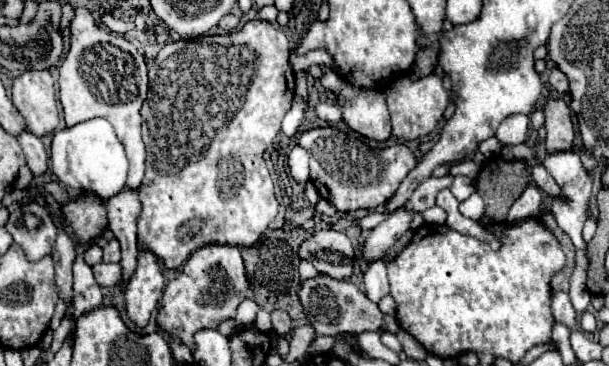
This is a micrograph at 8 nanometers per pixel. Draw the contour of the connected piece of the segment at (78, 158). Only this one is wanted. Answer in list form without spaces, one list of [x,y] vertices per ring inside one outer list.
[[[102,118],[86,120],[82,124],[76,124],[74,128],[56,132],[52,140],[50,162],[52,172],[64,186],[78,192],[92,192],[100,200],[110,200],[112,196],[116,196],[124,188],[128,176],[128,158],[124,146],[116,138],[112,124]]]

